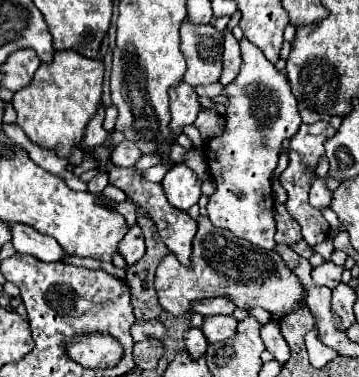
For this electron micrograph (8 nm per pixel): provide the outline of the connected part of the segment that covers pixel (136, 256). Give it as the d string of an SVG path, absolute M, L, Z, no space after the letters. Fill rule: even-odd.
M134 224L126 236L122 238L122 242L118 244L118 252L124 256L126 264L134 264L138 262L142 256L144 256L144 236L142 236L142 230L138 224Z

